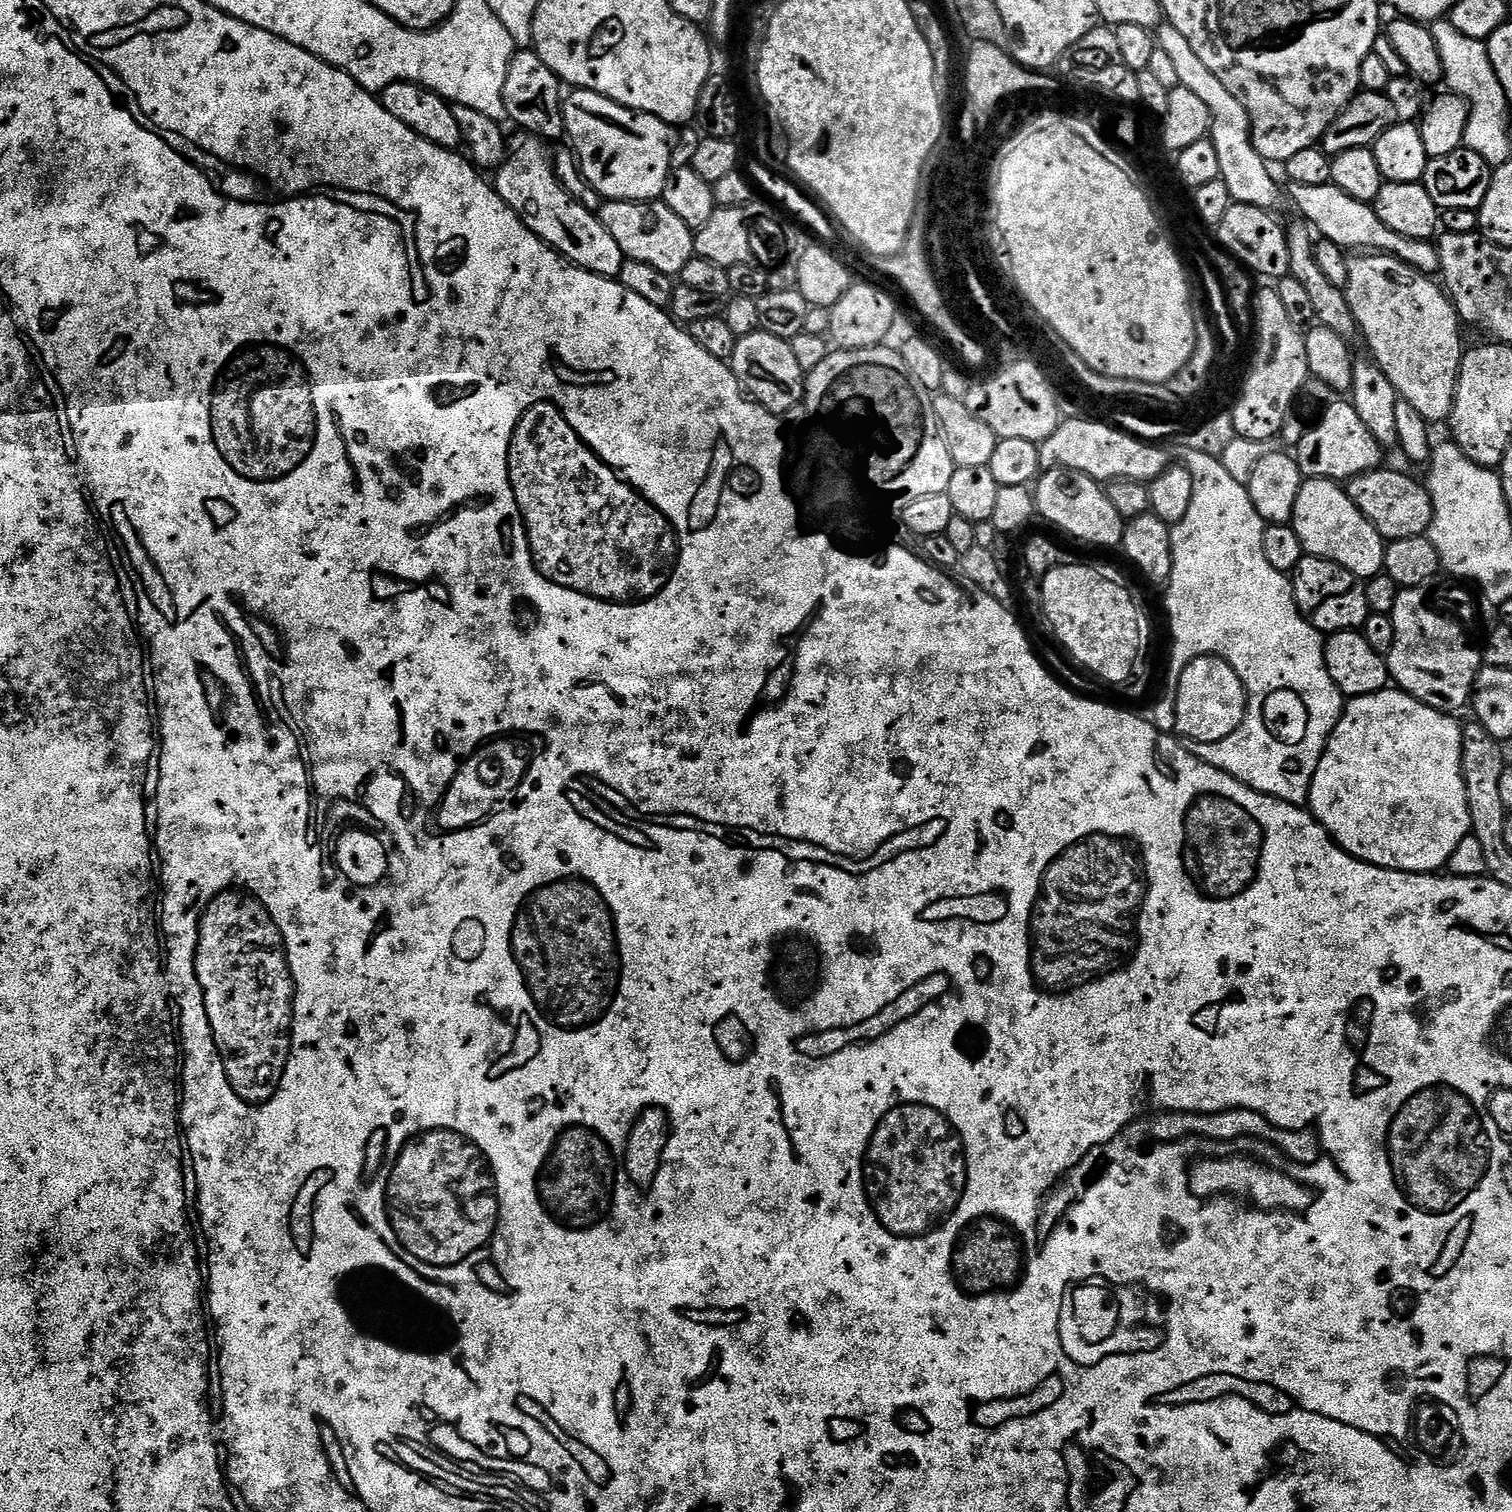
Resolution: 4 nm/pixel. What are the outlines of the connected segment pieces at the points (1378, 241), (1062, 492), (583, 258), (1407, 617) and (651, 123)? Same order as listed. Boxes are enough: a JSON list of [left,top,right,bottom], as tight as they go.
[[1286,183,1440,274],[1034,468,1124,549],[495,134,626,278],[1387,578,1482,714],[563,90,673,201]]

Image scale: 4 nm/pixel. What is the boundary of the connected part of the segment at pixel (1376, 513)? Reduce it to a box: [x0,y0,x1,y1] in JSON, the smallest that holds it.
[1347,466,1432,542]

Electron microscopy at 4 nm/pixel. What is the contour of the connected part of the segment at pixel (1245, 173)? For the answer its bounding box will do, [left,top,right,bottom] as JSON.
[1154,23,1286,210]

